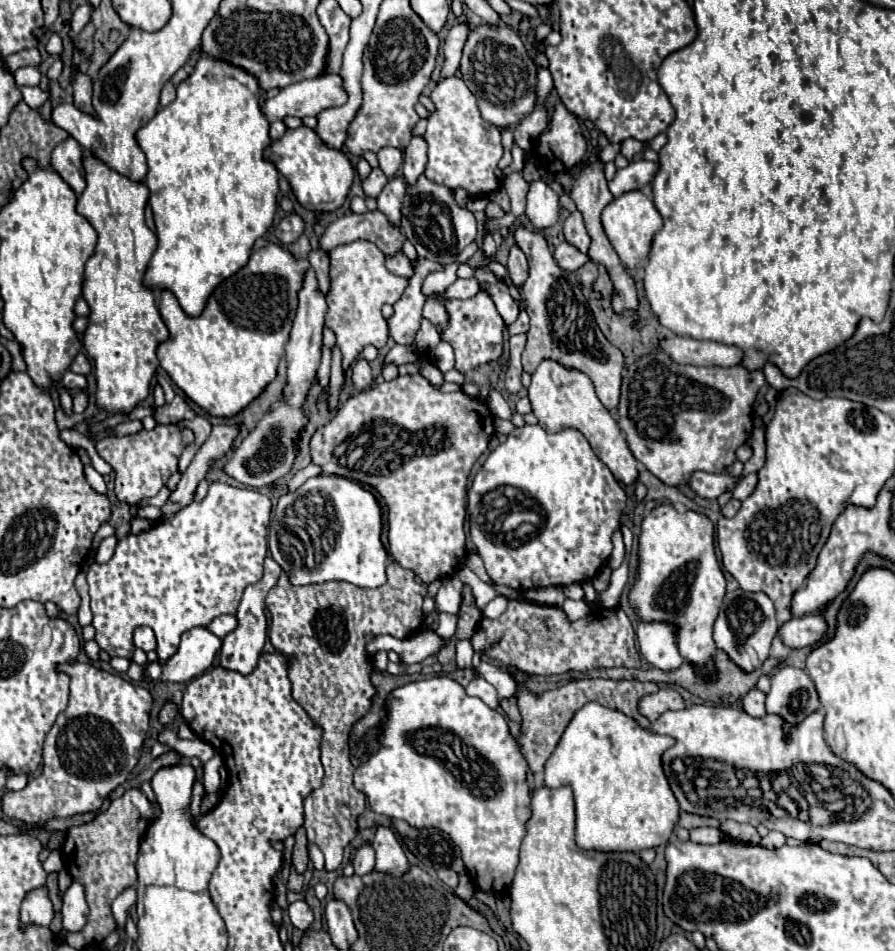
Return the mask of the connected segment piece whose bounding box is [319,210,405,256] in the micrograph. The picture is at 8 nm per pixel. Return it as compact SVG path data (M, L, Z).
M365 212L365 214L349 214L331 222L323 236L319 236L319 248L329 252L339 244L349 244L355 240L373 242L385 256L393 256L403 246L403 232L395 228L383 212Z

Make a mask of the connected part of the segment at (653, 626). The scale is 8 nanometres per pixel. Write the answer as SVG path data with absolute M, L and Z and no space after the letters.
M639 622L637 642L641 656L659 670L671 672L683 664L677 650L675 626L667 622Z

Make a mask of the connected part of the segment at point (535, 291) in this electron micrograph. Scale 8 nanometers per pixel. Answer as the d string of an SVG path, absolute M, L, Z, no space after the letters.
M519 228L515 230L517 246L525 252L529 260L529 278L521 288L521 296L527 302L527 314L531 318L531 328L527 332L527 346L523 352L523 370L533 374L543 360L555 360L571 370L579 370L591 378L595 384L597 396L607 410L617 408L621 372L623 372L623 354L615 348L599 330L593 320L591 308L579 286L567 286L565 272L559 268L551 256L547 242L541 232Z

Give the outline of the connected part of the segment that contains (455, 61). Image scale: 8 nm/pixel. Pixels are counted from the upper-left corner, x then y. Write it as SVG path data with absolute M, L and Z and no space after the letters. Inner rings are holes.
M459 22L455 26L451 26L449 34L443 40L443 54L445 54L445 64L441 68L441 76L439 80L445 80L449 76L453 76L459 68L459 60L461 60L461 50L465 46L469 34L469 24L467 22Z

